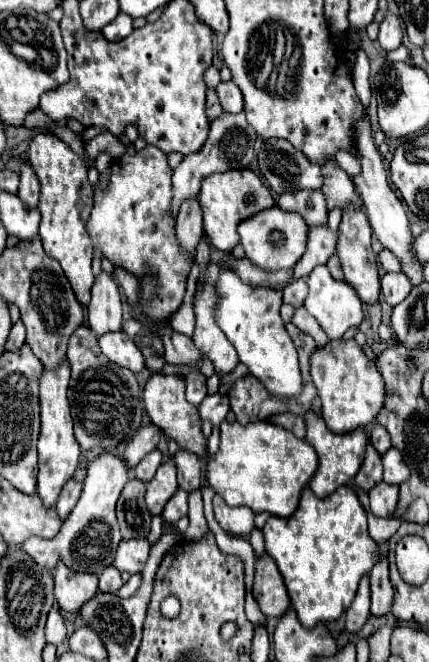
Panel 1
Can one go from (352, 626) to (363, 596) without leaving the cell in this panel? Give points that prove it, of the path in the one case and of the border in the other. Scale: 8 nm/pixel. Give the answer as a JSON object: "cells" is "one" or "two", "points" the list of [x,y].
{"cells":"one","points":[[363,614]]}

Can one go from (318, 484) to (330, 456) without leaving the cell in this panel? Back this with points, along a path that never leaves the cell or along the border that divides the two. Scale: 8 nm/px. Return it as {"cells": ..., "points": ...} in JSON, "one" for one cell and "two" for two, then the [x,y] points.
{"cells":"one","points":[[329,483]]}

